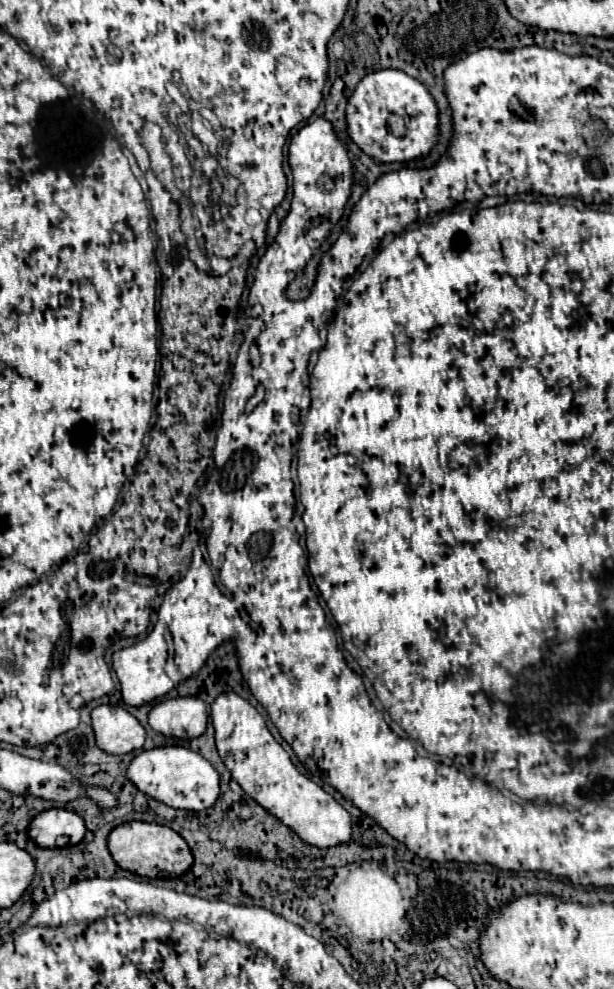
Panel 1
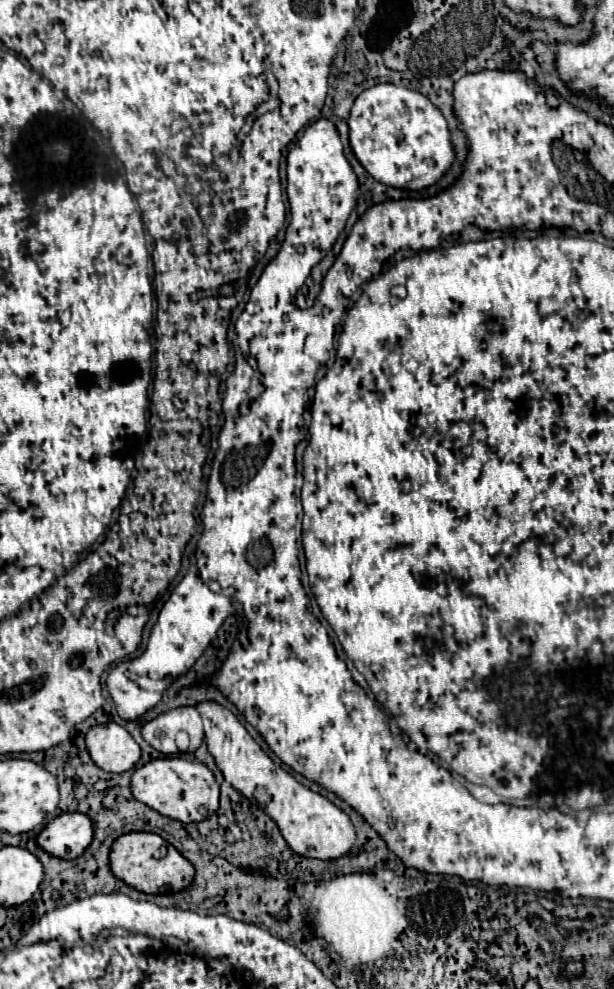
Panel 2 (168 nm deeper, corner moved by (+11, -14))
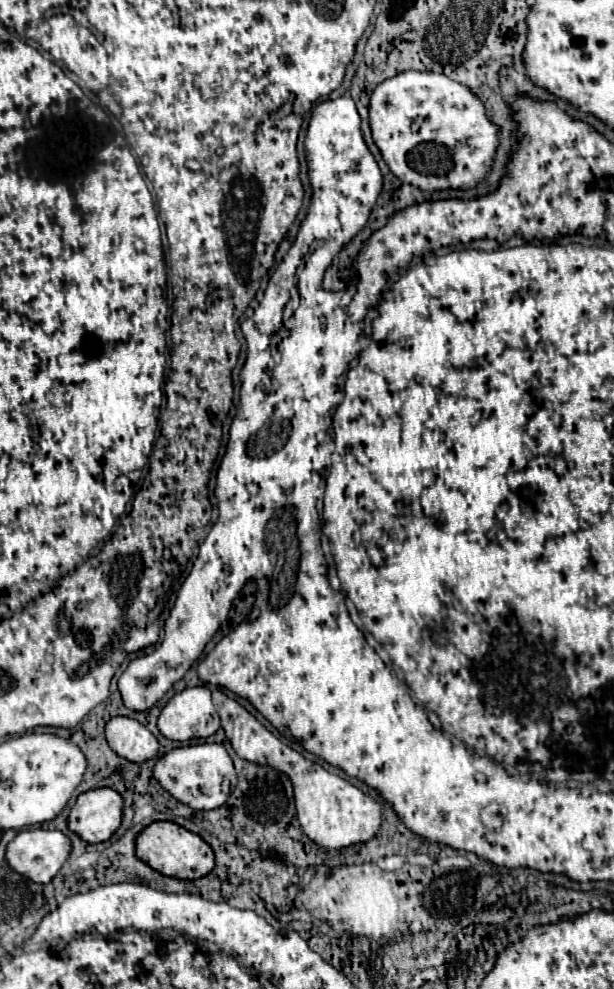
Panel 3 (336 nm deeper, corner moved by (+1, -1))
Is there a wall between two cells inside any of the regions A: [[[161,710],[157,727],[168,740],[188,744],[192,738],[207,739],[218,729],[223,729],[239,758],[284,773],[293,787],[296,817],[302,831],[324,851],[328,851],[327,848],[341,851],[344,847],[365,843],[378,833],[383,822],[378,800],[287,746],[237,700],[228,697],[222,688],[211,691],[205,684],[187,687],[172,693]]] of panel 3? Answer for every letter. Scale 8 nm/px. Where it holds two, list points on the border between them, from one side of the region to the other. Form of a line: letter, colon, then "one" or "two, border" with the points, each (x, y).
A: two, border (211, 691), (210, 699), (215, 707), (221, 728)

